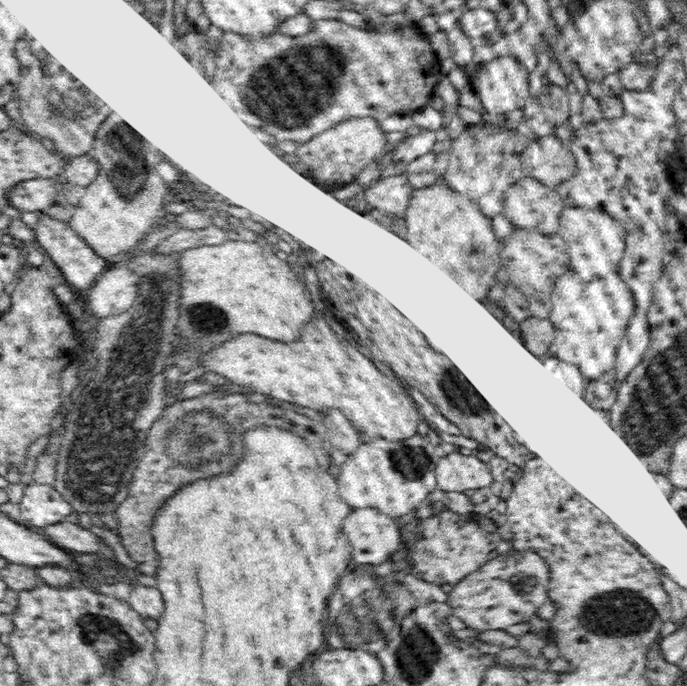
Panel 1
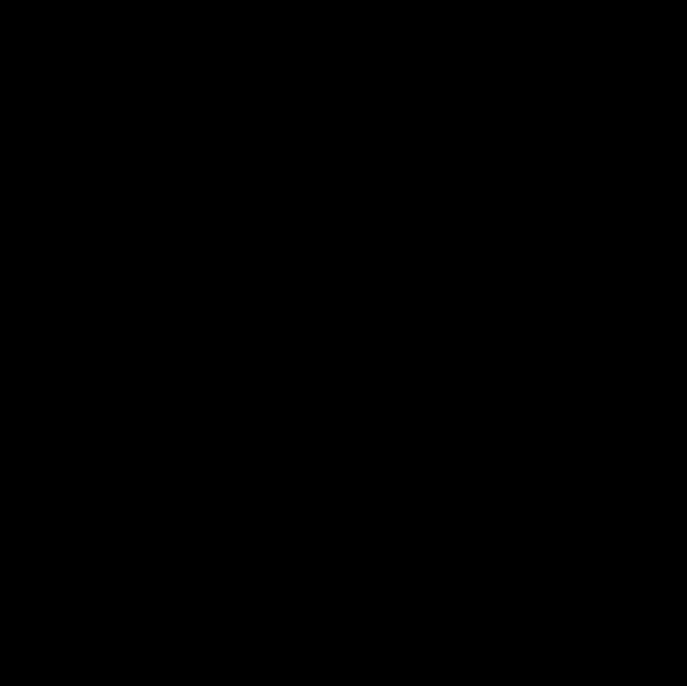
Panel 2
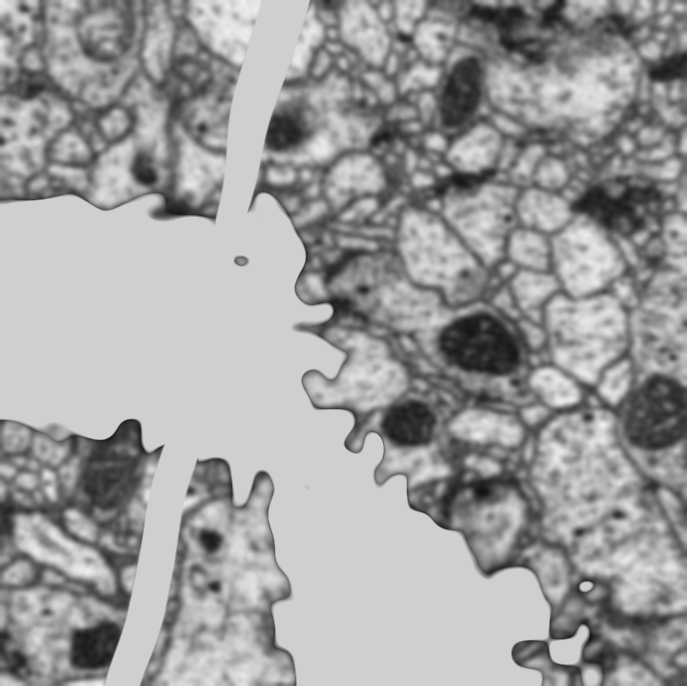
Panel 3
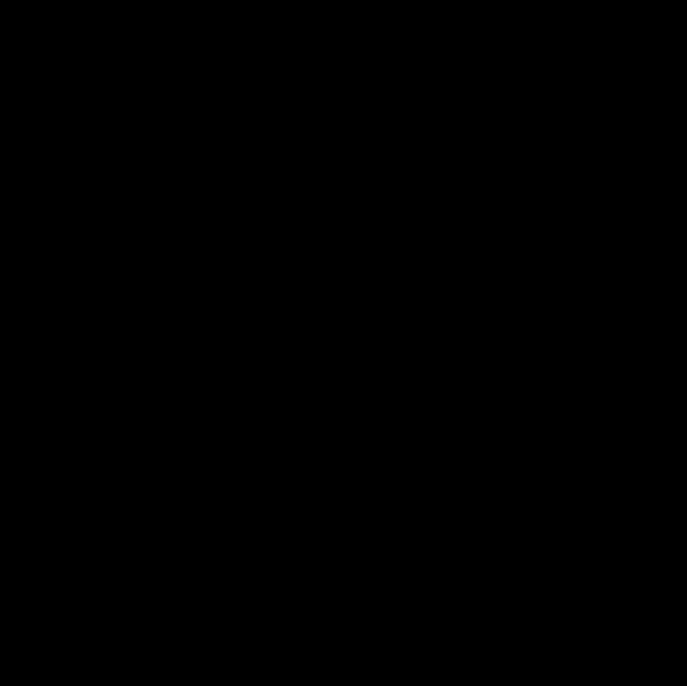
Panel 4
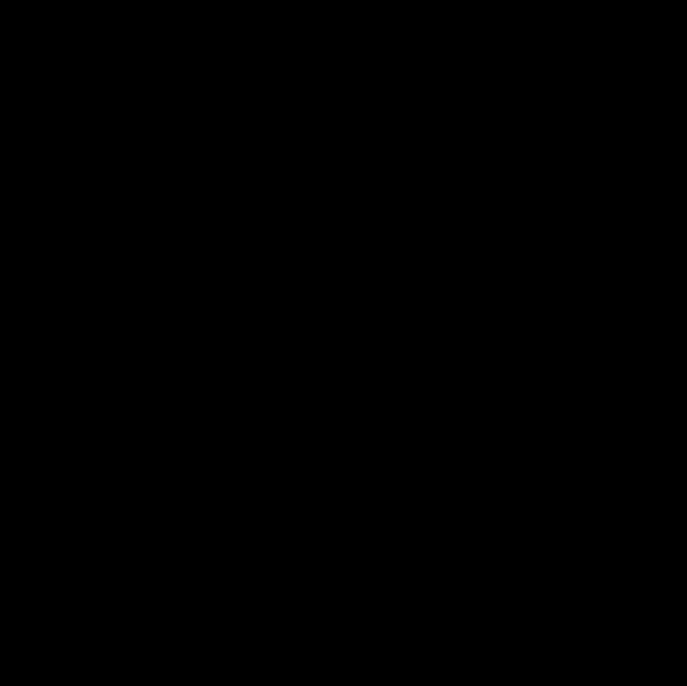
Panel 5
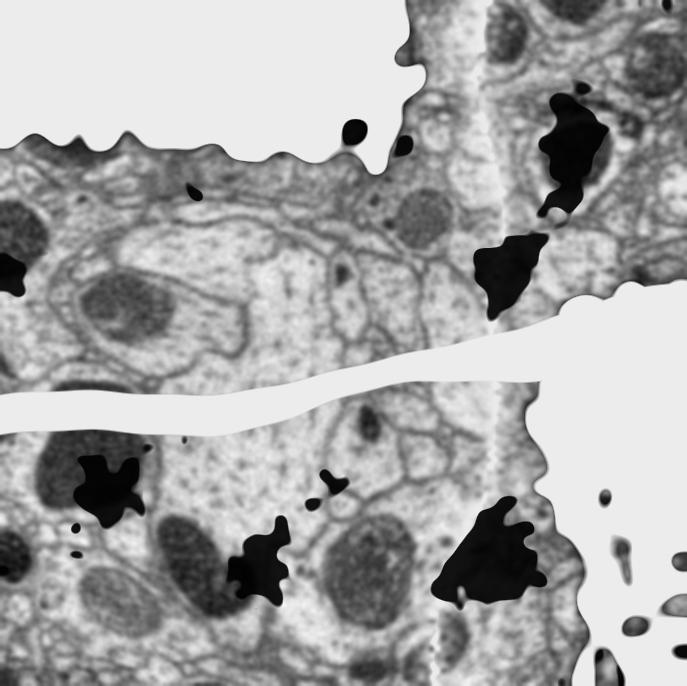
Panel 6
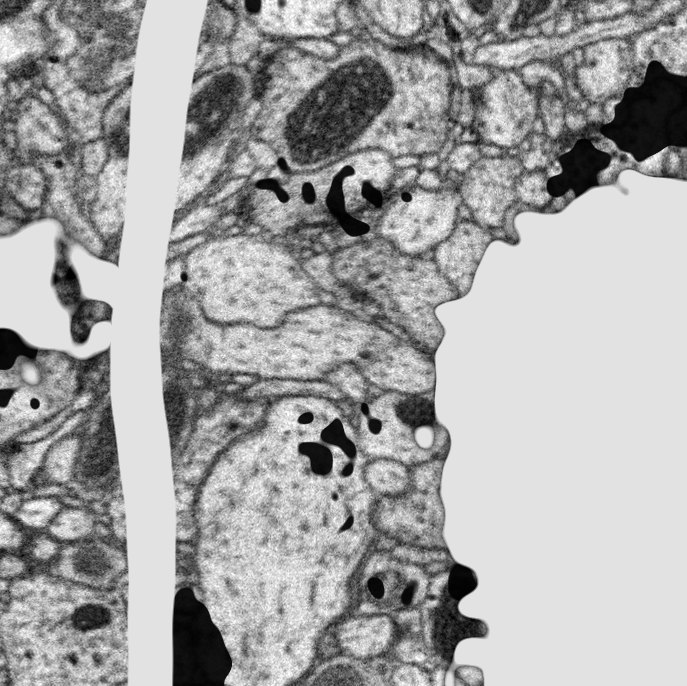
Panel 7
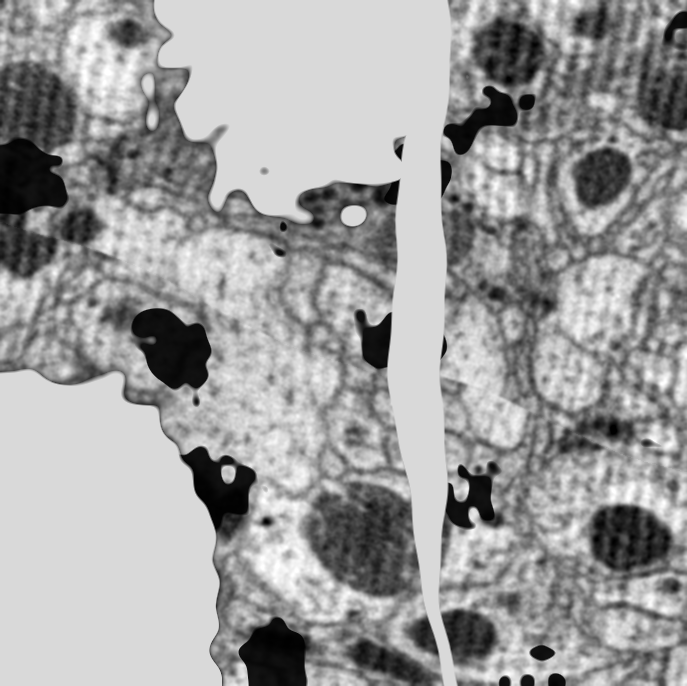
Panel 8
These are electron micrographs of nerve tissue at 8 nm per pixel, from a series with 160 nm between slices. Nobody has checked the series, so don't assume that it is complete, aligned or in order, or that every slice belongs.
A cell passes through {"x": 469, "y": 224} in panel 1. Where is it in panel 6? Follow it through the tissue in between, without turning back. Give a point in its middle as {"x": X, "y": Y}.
{"x": 459, "y": 334}

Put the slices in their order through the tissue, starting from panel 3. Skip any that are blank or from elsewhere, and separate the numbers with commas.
3, 1, 7, 6, 8

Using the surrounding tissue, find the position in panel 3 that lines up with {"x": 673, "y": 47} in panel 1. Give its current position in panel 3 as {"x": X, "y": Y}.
{"x": 682, "y": 105}

